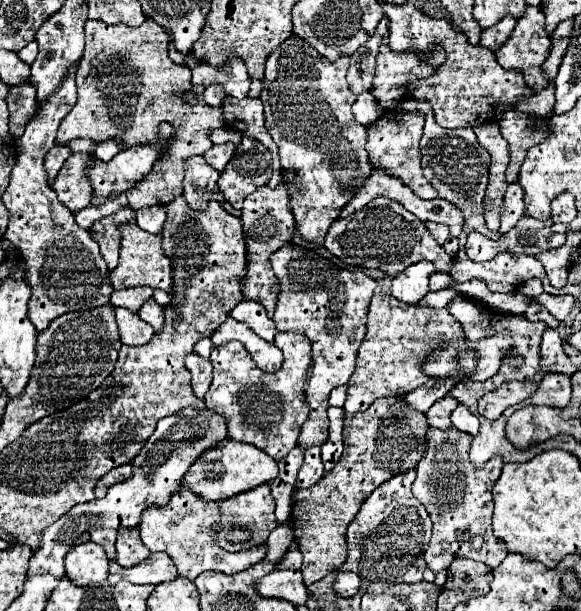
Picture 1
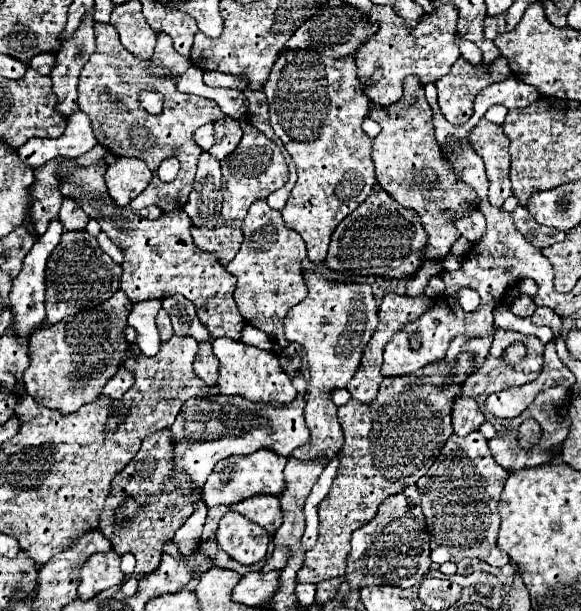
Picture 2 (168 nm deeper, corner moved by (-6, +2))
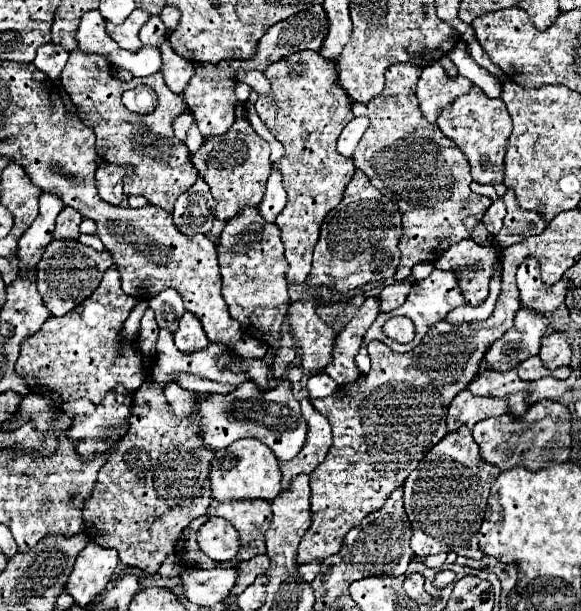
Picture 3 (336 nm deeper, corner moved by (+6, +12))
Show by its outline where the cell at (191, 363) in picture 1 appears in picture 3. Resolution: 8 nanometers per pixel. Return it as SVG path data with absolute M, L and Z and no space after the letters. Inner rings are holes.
M186 312L182 316L180 326L174 332L174 342L176 342L178 350L184 354L194 354L194 352L198 352L210 344L202 326L198 324L198 320L192 312Z

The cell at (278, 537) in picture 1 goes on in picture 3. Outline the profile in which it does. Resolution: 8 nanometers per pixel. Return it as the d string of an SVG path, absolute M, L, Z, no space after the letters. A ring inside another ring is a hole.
M258 554L258 556L250 558L250 560L240 562L238 564L240 576L238 576L238 580L236 580L234 588L232 588L232 594L242 594L260 574L264 574L268 570L268 566L270 566L270 560L268 560L266 554Z

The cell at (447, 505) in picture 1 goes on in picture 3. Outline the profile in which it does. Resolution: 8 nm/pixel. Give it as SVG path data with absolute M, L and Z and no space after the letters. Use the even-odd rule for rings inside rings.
M466 426L446 434L404 482L404 508L414 530L410 540L412 552L420 558L440 552L456 552L476 560L484 558L486 554L480 550L476 534L486 514L488 490L500 472L496 464L482 460L480 446Z

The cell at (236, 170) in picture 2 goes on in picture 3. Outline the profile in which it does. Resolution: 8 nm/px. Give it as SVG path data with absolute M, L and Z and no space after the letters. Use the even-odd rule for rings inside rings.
M236 118L232 128L216 140L204 140L202 148L190 156L194 168L208 182L212 196L216 200L216 218L228 222L240 208L258 206L264 194L266 180L272 170L268 142L262 140L246 118Z

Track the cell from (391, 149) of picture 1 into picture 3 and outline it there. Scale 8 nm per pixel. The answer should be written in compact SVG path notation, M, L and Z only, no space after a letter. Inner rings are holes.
M396 62L386 70L386 86L382 92L386 100L352 104L356 116L364 114L372 120L354 150L354 166L360 168L370 178L372 186L384 192L384 196L388 196L402 212L404 232L398 244L402 258L394 280L408 278L414 264L438 260L444 248L450 248L464 238L472 238L484 246L492 244L492 234L482 222L472 232L462 224L464 216L484 216L492 202L470 190L472 176L464 152L460 152L460 148L456 148L438 126L424 120L416 100L418 76L420 68L414 64Z

